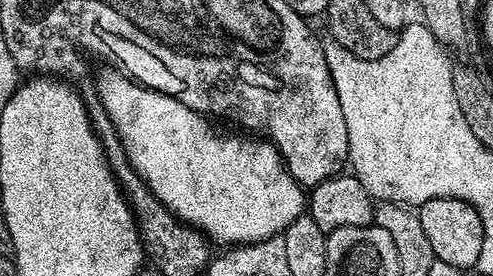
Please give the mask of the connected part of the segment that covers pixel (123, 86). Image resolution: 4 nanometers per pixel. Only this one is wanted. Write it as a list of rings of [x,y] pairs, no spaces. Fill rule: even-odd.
[[[123,71],[104,72],[96,80],[95,95],[102,102],[102,106],[110,114],[110,118],[116,127],[116,133],[120,136],[120,144],[128,154],[128,161],[132,164],[133,170],[137,172],[149,192],[156,196],[161,202],[176,215],[177,220],[184,221],[191,228],[199,228],[213,245],[219,246],[239,246],[241,244],[257,244],[263,240],[269,240],[272,236],[278,236],[285,232],[294,222],[294,218],[305,215],[306,212],[306,189],[303,184],[298,183],[288,172],[288,167],[284,165],[284,159],[280,157],[280,151],[274,147],[272,141],[267,138],[252,138],[247,140],[244,136],[219,136],[214,129],[208,125],[209,117],[194,111],[190,106],[186,106],[180,101],[179,96],[168,96],[165,92],[155,92],[152,88],[146,88],[143,84],[137,84],[131,76]]]

